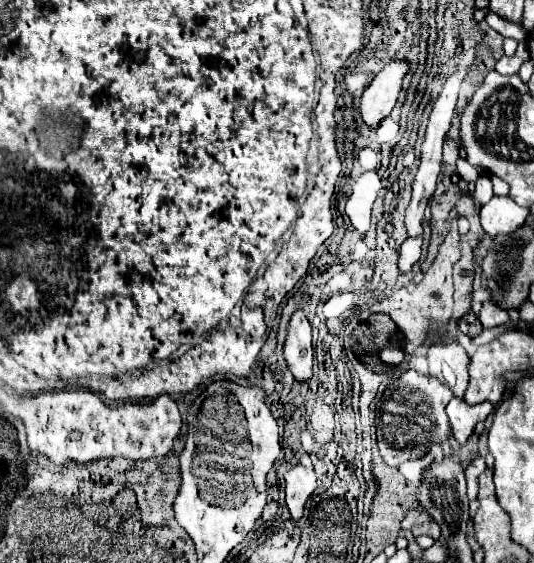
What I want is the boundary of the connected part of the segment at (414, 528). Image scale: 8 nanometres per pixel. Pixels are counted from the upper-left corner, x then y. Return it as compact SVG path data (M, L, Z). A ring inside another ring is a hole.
M409 511L409 513L405 515L401 527L407 529L407 531L411 531L415 537L417 537L417 535L429 535L429 537L433 537L433 539L437 541L439 535L441 535L439 525L437 525L429 515L419 513L419 511Z

